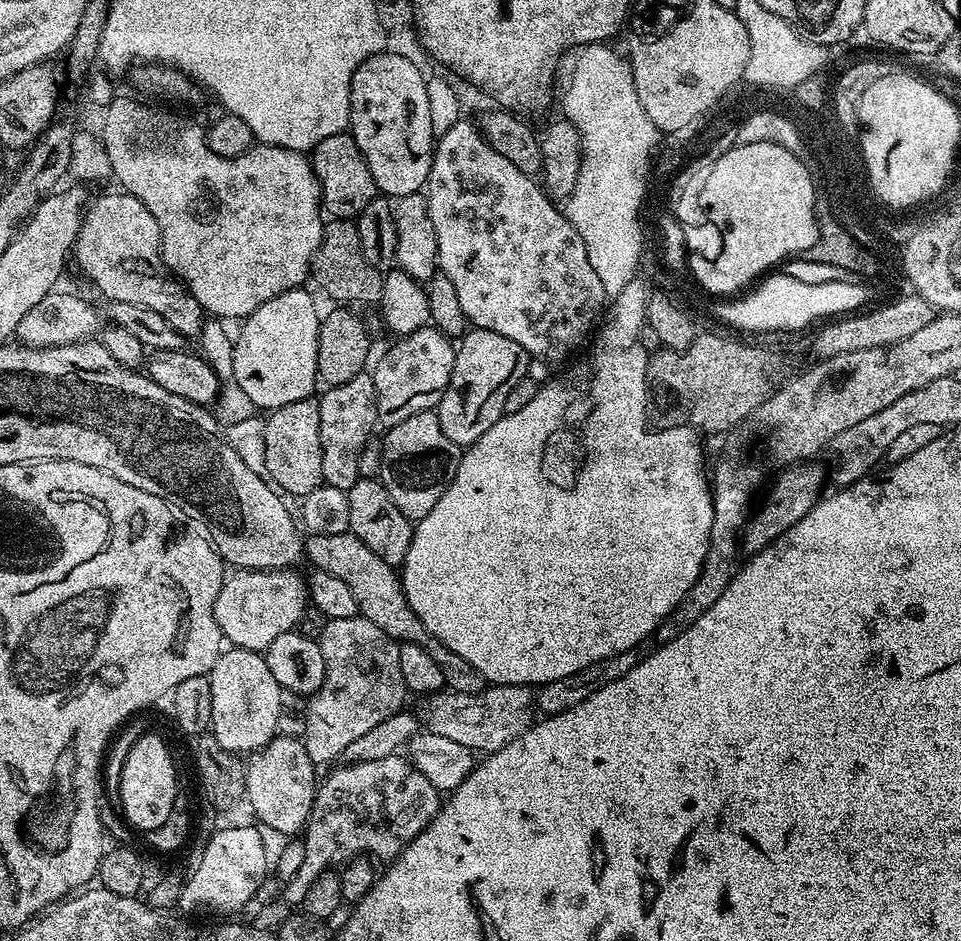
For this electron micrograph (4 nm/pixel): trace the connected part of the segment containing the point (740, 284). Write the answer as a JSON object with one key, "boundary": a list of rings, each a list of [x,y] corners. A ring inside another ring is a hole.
{"boundary":[[[760,140],[756,144],[742,144],[725,154],[715,170],[710,170],[708,185],[702,190],[702,206],[707,206],[716,221],[728,228],[728,248],[724,248],[724,256],[718,258],[717,264],[712,264],[712,274],[706,274],[708,280],[716,280],[714,294],[739,293],[772,270],[767,268],[774,267],[779,260],[780,264],[811,249],[814,230],[804,168],[799,168],[796,160],[787,155],[787,150],[777,144]]]}

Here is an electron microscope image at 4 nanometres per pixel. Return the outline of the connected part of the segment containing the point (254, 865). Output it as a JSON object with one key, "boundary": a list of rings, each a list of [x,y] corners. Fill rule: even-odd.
{"boundary":[[[240,824],[237,828],[224,828],[209,838],[196,869],[187,873],[178,905],[181,913],[197,912],[200,916],[228,918],[231,912],[240,912],[253,903],[255,891],[270,872],[269,857],[268,860],[264,857],[261,829],[256,828]]]}

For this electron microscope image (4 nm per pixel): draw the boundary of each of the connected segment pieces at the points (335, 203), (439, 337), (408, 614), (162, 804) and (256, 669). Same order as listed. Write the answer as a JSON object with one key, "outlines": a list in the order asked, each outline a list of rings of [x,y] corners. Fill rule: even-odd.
{"outlines":[[[[347,131],[334,134],[330,138],[322,138],[322,142],[318,142],[318,146],[312,149],[310,159],[320,183],[320,199],[329,217],[355,221],[362,210],[366,210],[366,206],[377,199],[378,189],[370,174],[370,166],[366,166],[366,158],[362,158],[358,142],[354,142]]],[[[431,326],[414,330],[414,334],[401,336],[380,356],[376,369],[370,375],[376,387],[376,418],[385,429],[394,427],[398,422],[406,422],[410,414],[422,414],[433,411],[439,405],[442,394],[450,382],[450,374],[454,374],[454,358],[457,345],[445,332],[439,332]]],[[[352,531],[325,536],[309,535],[306,540],[306,560],[313,564],[311,567],[315,571],[342,578],[342,582],[346,582],[346,586],[350,586],[351,592],[354,593],[357,613],[374,622],[374,626],[378,626],[382,634],[397,642],[417,644],[425,648],[430,658],[438,662],[447,691],[458,694],[478,694],[484,691],[486,681],[483,674],[474,670],[474,666],[470,666],[466,658],[458,658],[454,650],[450,650],[441,640],[430,635],[426,626],[422,626],[418,614],[410,610],[397,569],[382,562],[382,558],[378,558],[374,550],[370,550],[370,546],[366,546],[366,542],[359,540]]],[[[140,736],[128,748],[124,756],[124,765],[120,768],[120,804],[119,811],[123,819],[135,831],[147,834],[158,830],[170,810],[174,810],[176,792],[176,764],[172,761],[172,752],[160,736]]],[[[229,647],[221,651],[210,673],[212,695],[212,727],[215,747],[237,754],[255,754],[265,748],[277,735],[280,724],[280,696],[282,689],[274,682],[270,666],[263,655],[245,648]],[[229,651],[229,652],[228,652]]]]}

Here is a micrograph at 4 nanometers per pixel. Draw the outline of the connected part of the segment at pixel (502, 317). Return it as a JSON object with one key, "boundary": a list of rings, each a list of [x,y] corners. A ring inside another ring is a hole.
{"boundary":[[[467,118],[458,119],[450,130],[440,134],[435,141],[426,195],[430,222],[434,222],[434,234],[438,234],[438,258],[440,259],[438,268],[439,271],[446,274],[446,278],[450,278],[454,290],[458,293],[462,314],[466,314],[469,325],[494,330],[494,334],[502,334],[502,338],[514,338],[514,342],[518,342],[518,346],[522,346],[522,350],[526,350],[529,357],[536,357],[547,362],[564,359],[567,361],[573,355],[571,352],[580,343],[583,345],[589,339],[593,329],[597,327],[602,316],[602,309],[606,304],[606,297],[602,280],[598,278],[598,274],[594,274],[594,266],[590,266],[590,254],[586,254],[586,242],[582,242],[578,230],[574,230],[567,215],[561,209],[560,212],[556,209],[559,207],[551,196],[546,194],[544,188],[533,177],[522,174],[522,170],[518,170],[518,166],[514,166],[514,162],[502,158],[502,154],[498,154],[498,150],[494,150],[494,146],[490,146],[490,142],[479,127],[473,121],[471,124]]]}

